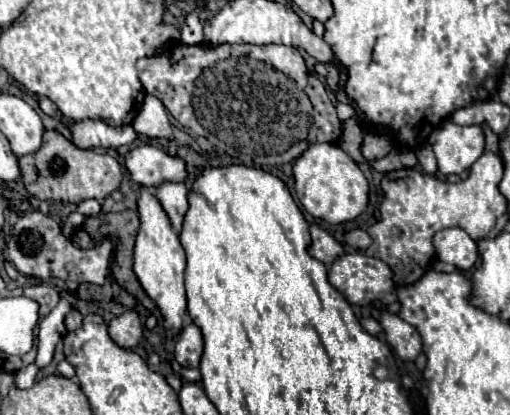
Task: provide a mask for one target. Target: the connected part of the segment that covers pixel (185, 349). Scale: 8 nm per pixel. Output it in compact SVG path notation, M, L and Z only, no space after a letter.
M188 325L182 329L178 341L176 341L176 349L174 349L176 361L182 367L190 367L196 369L200 365L200 357L202 357L202 335L200 329L196 325Z

